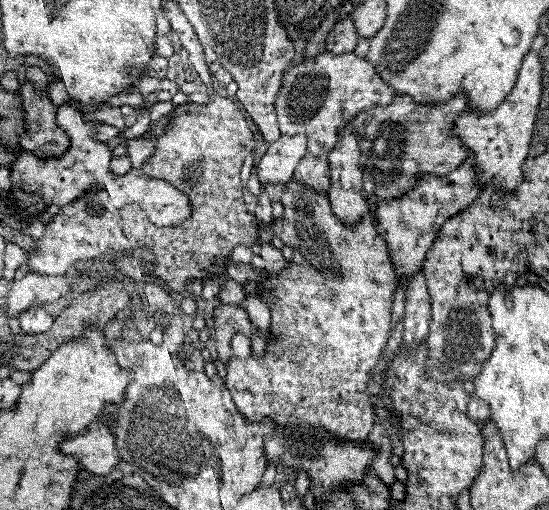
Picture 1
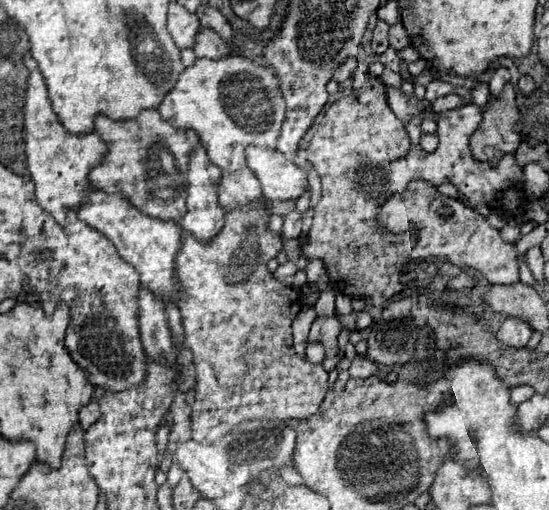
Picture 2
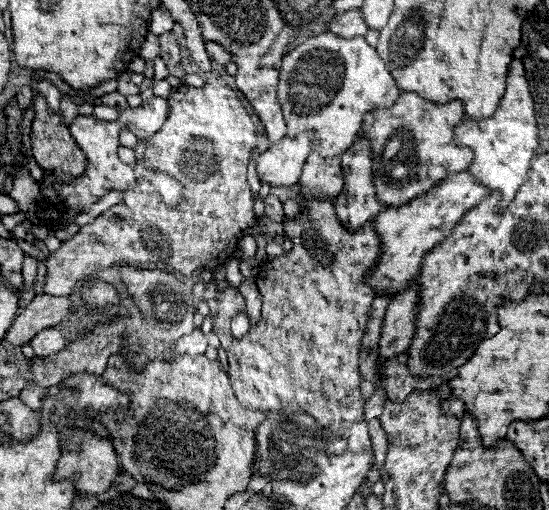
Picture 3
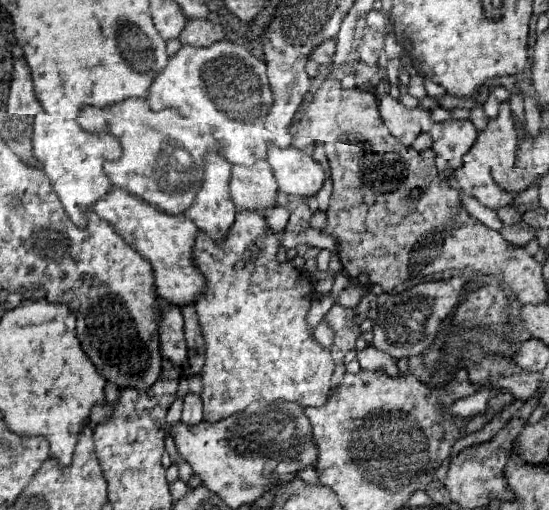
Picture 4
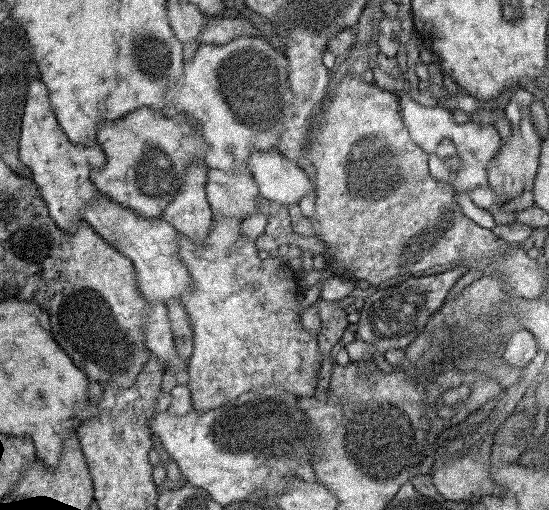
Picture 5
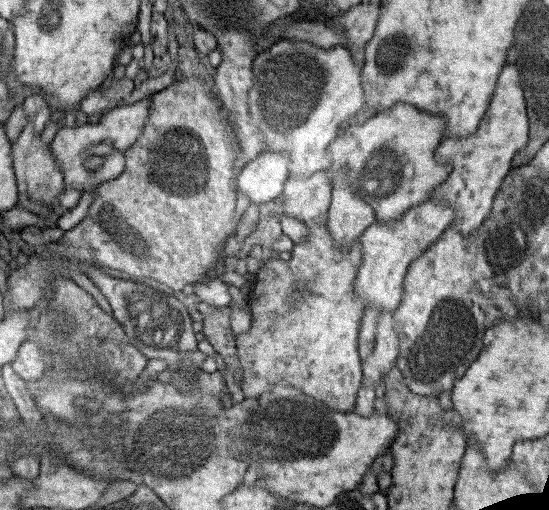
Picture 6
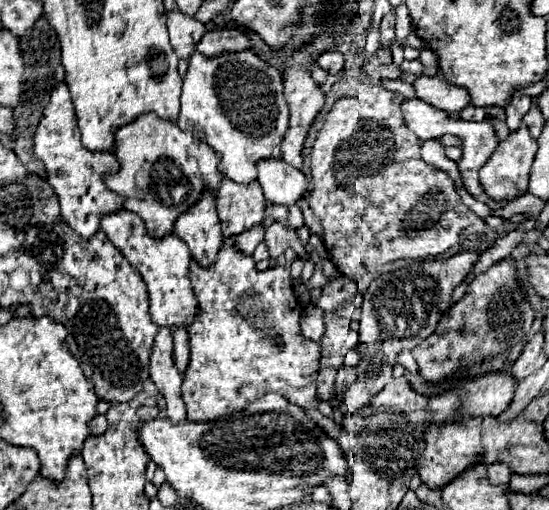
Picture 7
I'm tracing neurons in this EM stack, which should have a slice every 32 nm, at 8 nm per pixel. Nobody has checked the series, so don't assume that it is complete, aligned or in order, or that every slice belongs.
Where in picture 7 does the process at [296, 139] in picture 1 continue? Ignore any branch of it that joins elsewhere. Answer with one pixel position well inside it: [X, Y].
[281, 184]

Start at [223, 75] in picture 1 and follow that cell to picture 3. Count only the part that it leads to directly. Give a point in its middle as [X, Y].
[216, 54]

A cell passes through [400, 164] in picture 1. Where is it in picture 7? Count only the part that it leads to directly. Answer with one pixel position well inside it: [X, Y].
[177, 167]

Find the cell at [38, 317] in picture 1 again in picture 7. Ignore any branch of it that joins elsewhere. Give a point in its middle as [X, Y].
[532, 358]

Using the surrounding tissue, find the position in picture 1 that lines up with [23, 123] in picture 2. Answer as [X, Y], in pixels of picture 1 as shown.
[538, 106]

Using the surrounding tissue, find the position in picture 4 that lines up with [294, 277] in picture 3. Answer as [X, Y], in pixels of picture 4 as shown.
[271, 288]

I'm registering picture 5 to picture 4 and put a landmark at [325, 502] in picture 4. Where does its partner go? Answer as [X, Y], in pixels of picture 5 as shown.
[319, 496]

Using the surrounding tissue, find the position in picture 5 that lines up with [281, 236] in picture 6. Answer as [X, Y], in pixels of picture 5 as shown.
[266, 237]

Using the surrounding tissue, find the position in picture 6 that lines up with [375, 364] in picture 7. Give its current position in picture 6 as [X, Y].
[186, 372]

